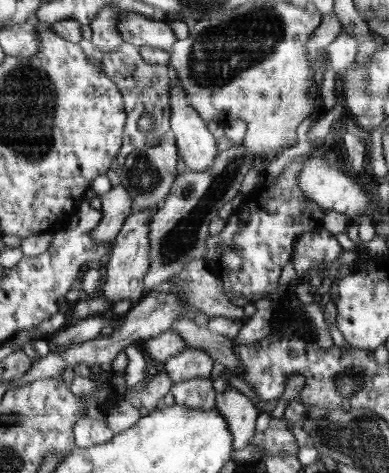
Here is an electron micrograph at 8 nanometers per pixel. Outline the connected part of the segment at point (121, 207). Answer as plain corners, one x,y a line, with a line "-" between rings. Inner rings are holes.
121,185
111,188
106,194
100,196
102,200
102,216
98,226
91,230
91,237
97,242
113,242
118,236
124,221
132,210
132,199
130,193

